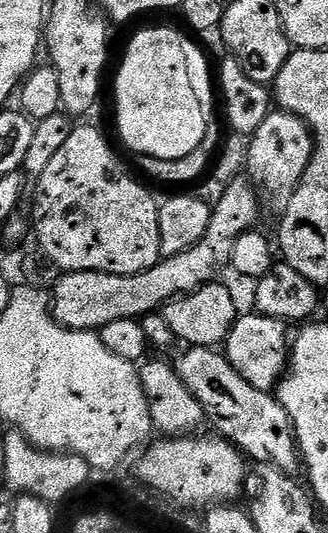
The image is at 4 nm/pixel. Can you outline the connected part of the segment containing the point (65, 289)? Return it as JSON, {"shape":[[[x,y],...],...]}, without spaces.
{"shape":[[[243,177],[233,180],[229,189],[225,189],[225,197],[221,197],[221,201],[213,205],[205,237],[201,237],[201,241],[193,245],[191,251],[163,259],[156,267],[141,275],[114,275],[96,271],[69,271],[60,274],[55,288],[50,288],[49,291],[51,316],[62,327],[97,333],[112,321],[142,320],[144,315],[156,314],[164,303],[212,282],[218,276],[215,274],[230,264],[237,237],[241,237],[258,224],[255,222],[259,219],[259,211],[261,212],[261,200],[252,184]]]}

